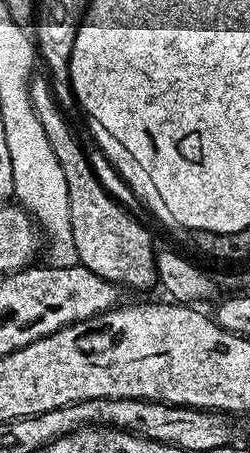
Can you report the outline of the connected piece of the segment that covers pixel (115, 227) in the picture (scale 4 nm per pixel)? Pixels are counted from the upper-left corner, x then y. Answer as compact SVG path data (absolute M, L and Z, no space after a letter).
M36 75L29 86L29 98L33 102L33 110L37 110L37 118L41 118L41 127L45 129L46 136L49 137L49 147L53 149L53 155L61 166L61 171L65 173L65 186L69 186L69 222L73 226L73 246L77 250L77 258L84 268L93 270L102 280L118 286L120 289L126 288L155 288L157 277L155 274L155 258L157 248L151 245L151 236L147 233L147 228L143 224L138 224L105 189L99 185L99 180L95 177L95 172L91 169L91 164L87 161L87 156L83 153L83 148L79 145L77 137L71 133L71 128L67 125L64 109L60 108L51 92L51 81L46 75Z

